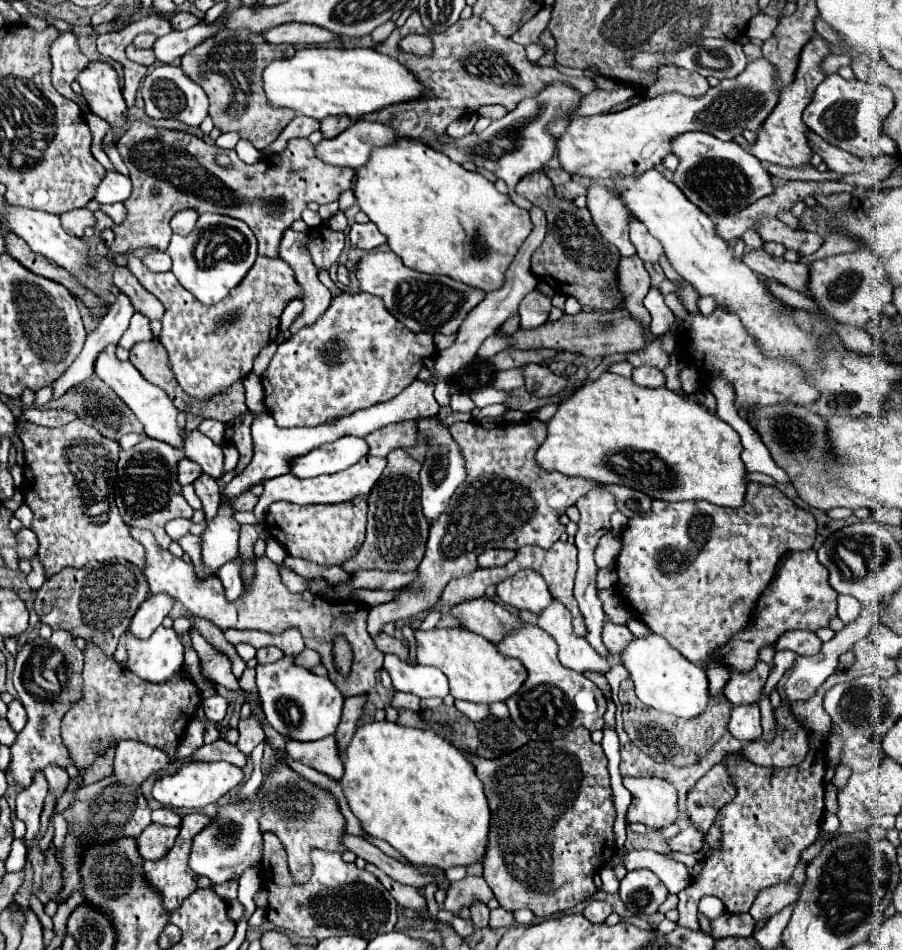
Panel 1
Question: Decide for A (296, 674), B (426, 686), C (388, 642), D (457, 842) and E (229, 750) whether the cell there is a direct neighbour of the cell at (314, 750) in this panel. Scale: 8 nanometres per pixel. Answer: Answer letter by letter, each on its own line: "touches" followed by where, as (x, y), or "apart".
A: touches (307, 740)
B: apart
C: apart
D: touches (343, 768)
E: apart

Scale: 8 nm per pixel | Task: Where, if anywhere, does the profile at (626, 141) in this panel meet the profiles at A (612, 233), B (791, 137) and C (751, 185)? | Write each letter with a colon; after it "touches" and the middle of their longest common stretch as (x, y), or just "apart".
A: touches (596, 181)
B: touches (769, 114)
C: touches (701, 131)

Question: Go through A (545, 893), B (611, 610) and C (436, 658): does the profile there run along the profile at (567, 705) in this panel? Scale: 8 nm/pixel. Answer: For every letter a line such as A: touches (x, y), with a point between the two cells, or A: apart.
A: touches (563, 736)
B: apart
C: touches (520, 662)

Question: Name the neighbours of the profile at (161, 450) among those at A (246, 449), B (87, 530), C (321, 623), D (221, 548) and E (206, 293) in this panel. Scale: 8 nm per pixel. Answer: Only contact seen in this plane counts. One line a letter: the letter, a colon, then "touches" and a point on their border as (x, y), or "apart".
A: apart
B: touches (114, 495)
C: touches (152, 534)
D: apart
E: apart

